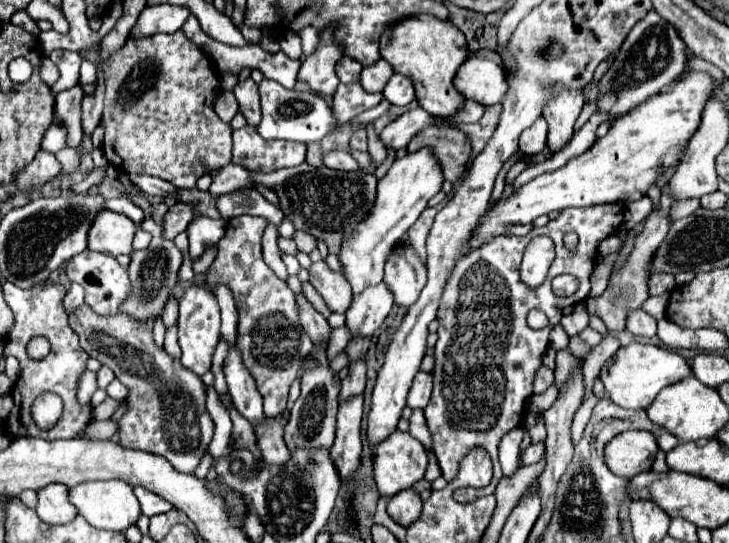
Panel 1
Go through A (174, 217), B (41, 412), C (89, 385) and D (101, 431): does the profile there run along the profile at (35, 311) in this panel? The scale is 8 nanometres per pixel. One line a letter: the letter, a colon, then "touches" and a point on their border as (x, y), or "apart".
A: apart
B: touches (33, 402)
C: touches (77, 390)
D: touches (85, 427)

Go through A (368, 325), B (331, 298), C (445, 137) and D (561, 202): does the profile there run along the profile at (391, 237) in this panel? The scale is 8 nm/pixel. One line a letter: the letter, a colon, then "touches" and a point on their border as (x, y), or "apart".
A: touches (367, 287)
B: touches (348, 282)
C: touches (433, 157)
D: apart

